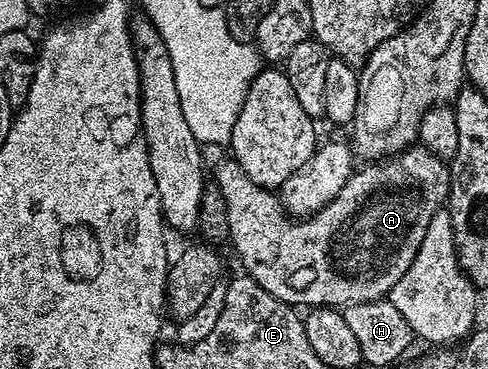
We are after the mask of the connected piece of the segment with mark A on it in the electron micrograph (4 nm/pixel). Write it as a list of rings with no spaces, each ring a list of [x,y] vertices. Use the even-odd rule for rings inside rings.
[[[412,145],[397,155],[390,155],[388,159],[371,161],[360,166],[363,168],[360,171],[358,168],[349,177],[345,189],[341,189],[341,193],[337,193],[337,197],[333,201],[329,201],[329,205],[322,207],[316,215],[309,215],[296,221],[288,216],[282,198],[274,190],[257,185],[257,181],[253,181],[249,177],[249,173],[245,173],[245,169],[241,169],[241,165],[234,157],[226,158],[216,165],[213,181],[221,189],[221,195],[225,197],[225,209],[229,221],[229,243],[235,246],[235,251],[239,254],[244,269],[247,270],[244,271],[246,278],[257,281],[257,285],[261,285],[261,289],[265,289],[265,293],[273,293],[273,297],[277,297],[283,303],[290,303],[296,309],[310,309],[312,307],[346,309],[358,303],[368,303],[369,301],[388,298],[393,285],[397,285],[397,281],[401,281],[401,277],[405,277],[405,273],[413,265],[413,261],[421,249],[421,241],[425,241],[429,221],[433,221],[435,214],[444,210],[447,194],[451,192],[451,172],[448,164],[433,153],[429,153],[422,145]]]

